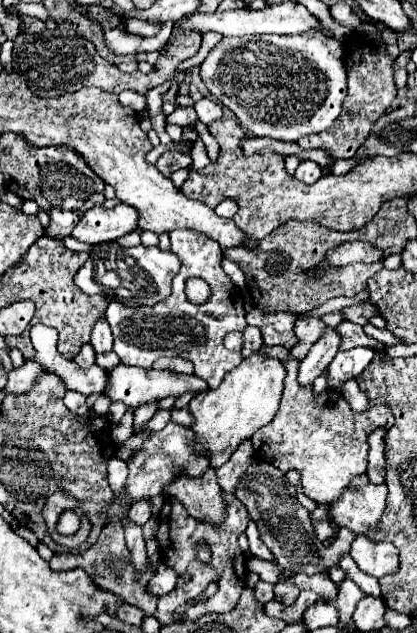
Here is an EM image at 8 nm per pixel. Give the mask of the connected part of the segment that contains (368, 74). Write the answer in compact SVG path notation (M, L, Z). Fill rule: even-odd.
M353 32L345 42L345 60L347 60L347 78L349 90L343 100L343 110L333 126L325 132L307 136L297 140L301 148L323 148L329 150L335 158L353 158L357 148L369 138L373 124L391 112L391 104L397 96L397 88L393 82L393 60L385 50L377 50L377 46L367 40L363 34Z

